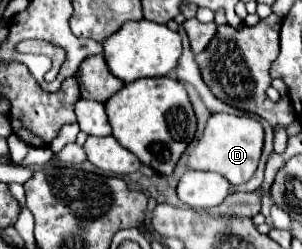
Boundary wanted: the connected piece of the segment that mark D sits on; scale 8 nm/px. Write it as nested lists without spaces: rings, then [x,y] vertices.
[[[216,113],[210,117],[200,141],[192,149],[188,157],[188,167],[198,171],[216,171],[222,177],[226,177],[232,185],[246,183],[260,161],[264,145],[264,129],[258,119],[248,115],[228,115],[228,113]]]

